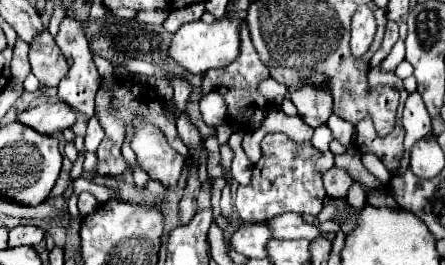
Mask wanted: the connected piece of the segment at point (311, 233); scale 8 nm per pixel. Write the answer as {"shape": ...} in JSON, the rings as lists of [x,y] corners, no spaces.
{"shape":[[[279,214],[277,218],[269,220],[269,226],[273,230],[273,238],[305,238],[305,240],[315,240],[321,234],[321,230],[315,224],[303,222],[301,214]]]}

